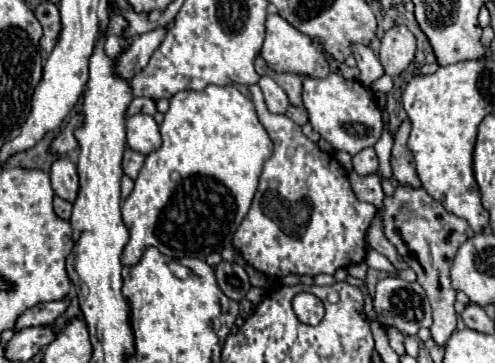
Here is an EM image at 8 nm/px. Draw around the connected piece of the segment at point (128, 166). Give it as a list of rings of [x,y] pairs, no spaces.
[[[126,148],[124,150],[124,160],[122,160],[124,174],[128,174],[132,180],[136,180],[142,164],[144,164],[144,154],[140,154],[140,152],[132,150],[132,148]]]

